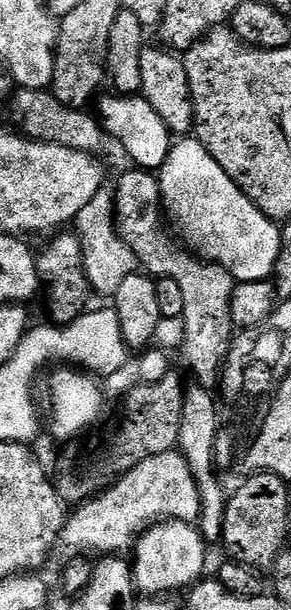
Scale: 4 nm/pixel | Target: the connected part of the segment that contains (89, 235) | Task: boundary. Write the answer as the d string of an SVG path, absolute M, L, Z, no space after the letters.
M104 187L93 195L81 211L77 211L73 222L73 231L81 239L81 251L85 263L85 275L89 275L89 283L96 294L107 299L114 298L117 287L129 279L129 275L140 272L141 266L137 255L129 251L129 247L119 238L119 229L115 226L115 190Z

